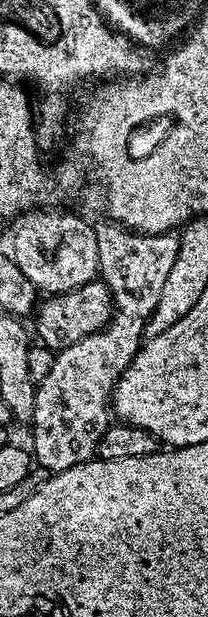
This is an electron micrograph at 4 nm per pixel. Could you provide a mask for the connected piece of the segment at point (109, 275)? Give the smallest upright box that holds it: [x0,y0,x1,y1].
[29,222,177,473]

